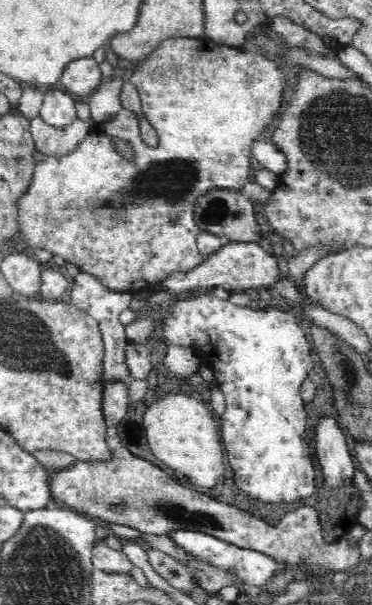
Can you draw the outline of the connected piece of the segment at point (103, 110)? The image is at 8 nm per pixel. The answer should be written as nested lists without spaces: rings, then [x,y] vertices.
[[[113,79],[94,90],[88,103],[94,124],[110,121],[122,109],[120,93],[124,83],[122,79]]]

